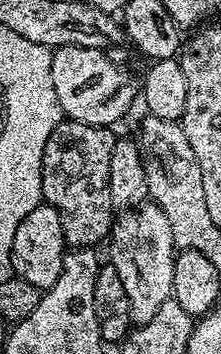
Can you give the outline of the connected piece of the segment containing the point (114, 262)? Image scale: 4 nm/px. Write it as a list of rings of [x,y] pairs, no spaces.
[[[144,202],[134,210],[128,210],[112,223],[109,245],[111,244],[111,256],[109,262],[121,274],[121,282],[125,286],[125,294],[129,294],[129,306],[131,307],[131,319],[136,325],[149,322],[161,310],[166,300],[172,299],[171,287],[173,286],[173,262],[177,251],[173,242],[173,230],[169,226],[169,218],[153,202]]]

